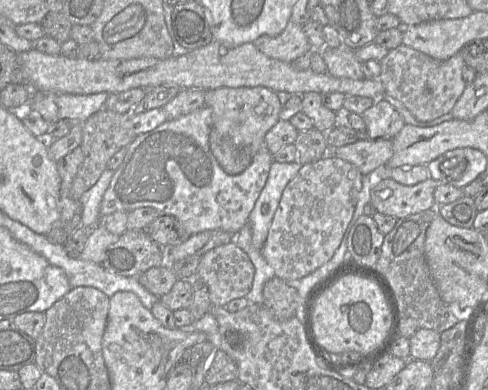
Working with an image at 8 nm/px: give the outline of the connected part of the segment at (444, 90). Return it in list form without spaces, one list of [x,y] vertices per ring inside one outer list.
[[[404,44],[390,50],[380,61],[379,80],[385,94],[400,101],[419,121],[430,121],[452,111],[467,83],[462,76],[465,61],[460,53],[439,61]]]

